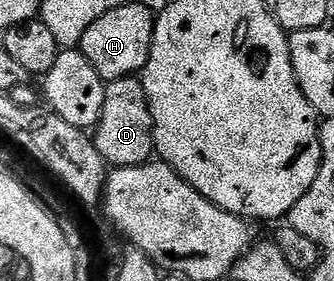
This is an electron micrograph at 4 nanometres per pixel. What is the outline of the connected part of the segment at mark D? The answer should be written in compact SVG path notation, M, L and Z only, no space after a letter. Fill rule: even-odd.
M125 76L107 83L104 110L93 129L92 137L107 165L114 168L144 164L155 155L154 123L146 101L146 91L138 76Z

